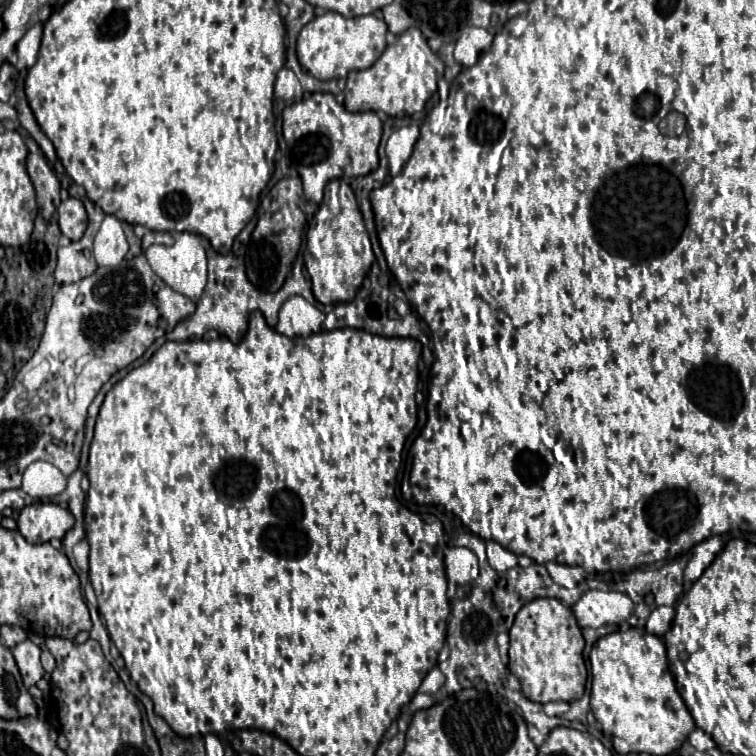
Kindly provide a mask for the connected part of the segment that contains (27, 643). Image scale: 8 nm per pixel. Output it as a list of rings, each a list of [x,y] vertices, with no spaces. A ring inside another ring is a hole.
[[[24,640],[20,642],[14,650],[12,650],[14,658],[16,658],[16,664],[20,668],[20,674],[22,674],[22,680],[24,680],[24,686],[30,688],[34,686],[42,676],[44,676],[44,670],[42,670],[42,664],[40,664],[40,646],[34,644],[32,640]]]

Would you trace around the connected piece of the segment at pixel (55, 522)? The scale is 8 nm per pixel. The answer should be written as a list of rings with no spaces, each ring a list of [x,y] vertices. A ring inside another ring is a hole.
[[[34,502],[30,506],[24,506],[18,516],[18,532],[30,544],[50,542],[54,538],[62,540],[72,526],[74,526],[72,512],[52,502],[46,504]]]

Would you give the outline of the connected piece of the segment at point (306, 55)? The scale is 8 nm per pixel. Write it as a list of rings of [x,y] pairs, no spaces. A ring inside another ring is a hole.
[[[326,12],[308,22],[298,34],[298,60],[318,80],[346,78],[354,70],[370,68],[386,48],[386,22],[374,14],[344,18],[338,12]]]

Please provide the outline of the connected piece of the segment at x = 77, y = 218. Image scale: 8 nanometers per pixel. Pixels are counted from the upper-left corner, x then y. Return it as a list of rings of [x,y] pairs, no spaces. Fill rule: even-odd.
[[[76,198],[64,200],[58,206],[58,226],[66,238],[80,240],[88,226],[88,216],[84,210],[84,204]]]

